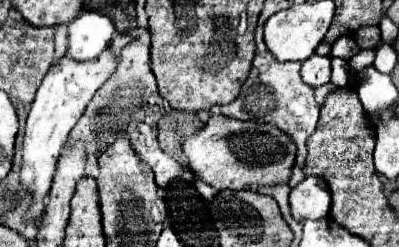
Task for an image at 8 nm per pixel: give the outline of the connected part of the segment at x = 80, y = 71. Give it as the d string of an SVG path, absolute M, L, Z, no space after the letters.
M105 50L97 60L89 62L75 62L71 58L61 58L47 76L43 78L37 96L33 100L33 106L29 110L27 122L25 122L25 138L23 138L23 162L19 168L19 180L21 186L31 194L31 204L23 214L23 220L27 224L33 224L35 228L41 226L47 202L49 202L49 188L51 178L55 172L57 158L61 154L63 144L69 140L69 132L83 114L85 106L93 98L93 94L101 88L101 84L113 74L117 56Z

